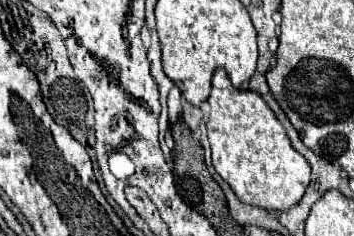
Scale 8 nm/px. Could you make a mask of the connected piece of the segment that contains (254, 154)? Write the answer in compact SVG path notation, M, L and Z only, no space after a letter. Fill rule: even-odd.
M217 69L213 73L209 105L211 113L207 131L213 151L213 167L229 183L237 199L267 211L287 211L297 205L311 181L311 169L305 157L291 147L283 125L267 103L253 91L235 89L229 83L225 69Z

